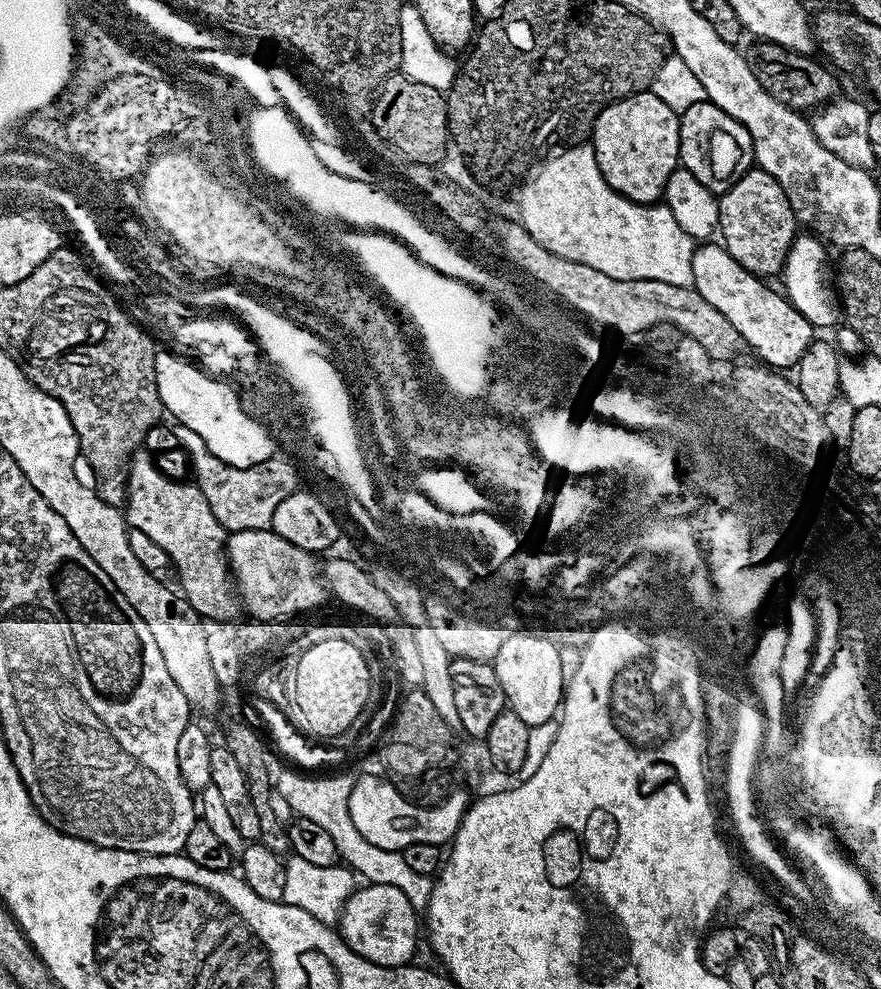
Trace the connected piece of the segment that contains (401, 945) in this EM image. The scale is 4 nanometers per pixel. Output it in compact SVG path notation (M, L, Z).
M365 883L357 887L340 915L338 931L362 958L387 968L402 968L416 952L417 909L394 886Z

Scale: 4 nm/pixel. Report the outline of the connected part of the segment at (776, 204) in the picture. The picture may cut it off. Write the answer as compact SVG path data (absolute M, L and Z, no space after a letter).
M753 166L726 189L719 197L719 202L718 236L722 247L747 272L753 272L761 278L779 277L788 249L798 235L798 221L790 206L790 198L786 198L779 182L766 169Z

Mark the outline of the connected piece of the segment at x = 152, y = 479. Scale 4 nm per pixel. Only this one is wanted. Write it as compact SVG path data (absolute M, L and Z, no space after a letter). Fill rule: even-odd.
M137 450L133 452L131 461L126 469L126 480L128 476L128 508L126 507L126 523L129 529L141 532L148 540L153 540L166 555L172 559L172 564L176 567L176 576L180 579L178 583L179 591L190 602L190 606L198 613L203 619L212 622L229 623L232 619L243 615L243 605L238 599L238 593L234 587L233 581L230 579L230 569L228 566L228 557L226 555L226 529L220 525L218 518L214 518L214 510L210 510L210 502L206 502L206 498L202 494L202 490L195 483L183 484L180 480L171 480L168 476L163 476L162 473L156 469L156 464L150 457L144 453L144 450Z

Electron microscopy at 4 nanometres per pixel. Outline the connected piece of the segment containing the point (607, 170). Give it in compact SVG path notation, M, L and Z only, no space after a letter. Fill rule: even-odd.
M652 90L629 96L593 126L590 143L596 151L596 161L606 178L606 182L615 192L622 194L635 204L655 204L664 195L664 187L681 163L680 158L680 116L666 102L658 98Z

